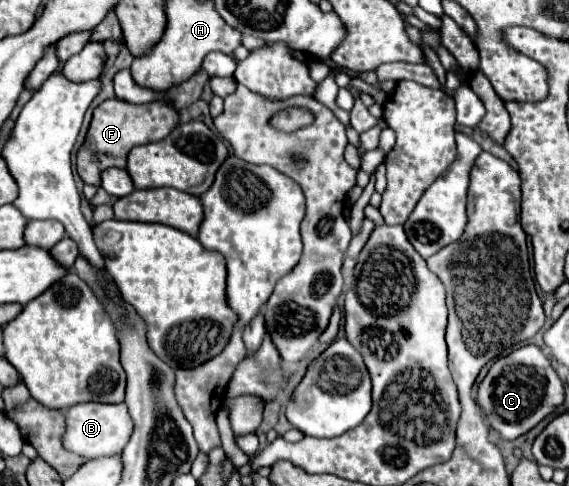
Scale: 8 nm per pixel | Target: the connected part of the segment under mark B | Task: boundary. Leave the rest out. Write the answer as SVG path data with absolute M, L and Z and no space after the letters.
M85 402L75 404L67 410L67 432L65 432L65 448L85 458L101 458L121 454L125 444L133 434L133 420L129 416L127 404L101 404L101 402Z

